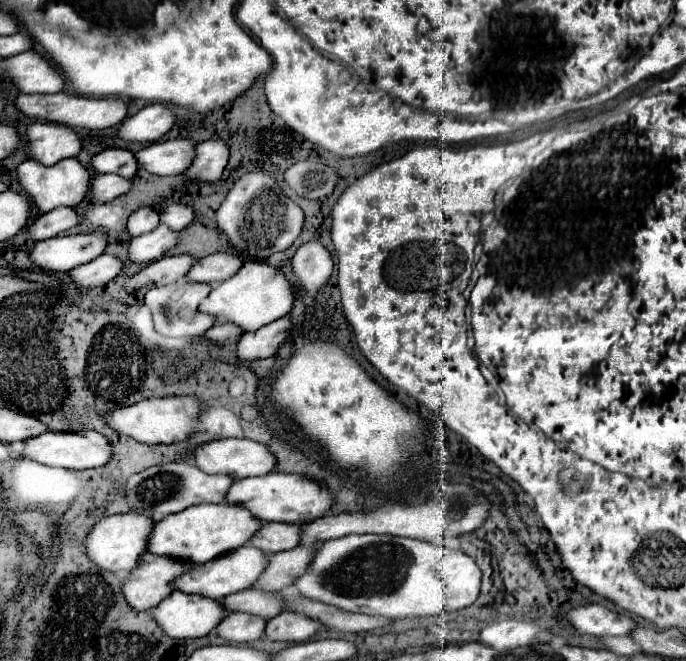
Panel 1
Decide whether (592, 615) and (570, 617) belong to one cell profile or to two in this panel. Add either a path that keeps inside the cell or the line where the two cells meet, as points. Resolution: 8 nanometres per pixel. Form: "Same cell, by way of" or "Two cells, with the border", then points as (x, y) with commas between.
Same cell, by way of (581, 617)

